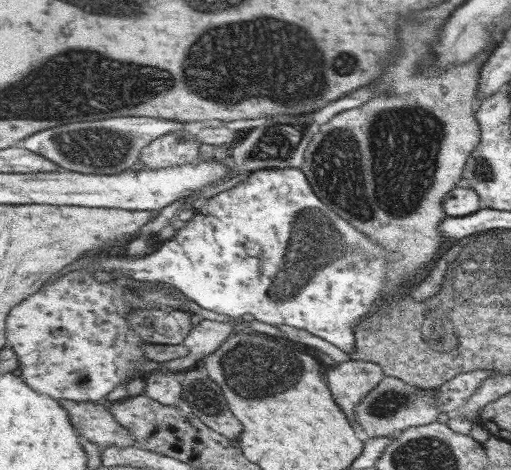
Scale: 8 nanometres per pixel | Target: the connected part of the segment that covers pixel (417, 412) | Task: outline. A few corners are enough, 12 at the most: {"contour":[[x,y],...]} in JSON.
{"contour":[[385,375],[355,405],[367,439],[432,423],[437,389]]}

